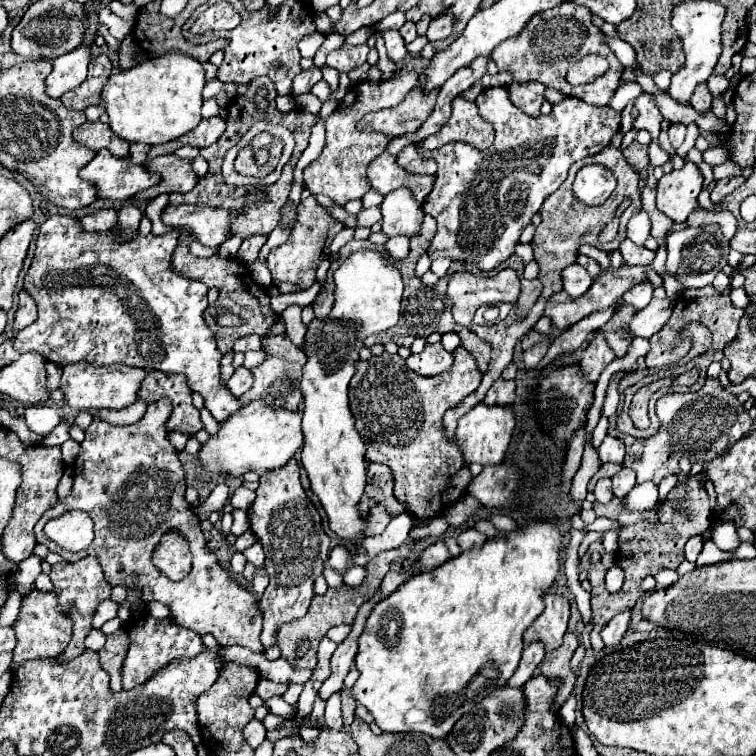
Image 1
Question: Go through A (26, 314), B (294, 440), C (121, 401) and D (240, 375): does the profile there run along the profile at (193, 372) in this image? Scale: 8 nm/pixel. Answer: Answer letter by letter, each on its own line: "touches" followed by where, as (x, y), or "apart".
A: touches (36, 310)
B: touches (232, 414)
C: touches (106, 364)
D: touches (231, 391)

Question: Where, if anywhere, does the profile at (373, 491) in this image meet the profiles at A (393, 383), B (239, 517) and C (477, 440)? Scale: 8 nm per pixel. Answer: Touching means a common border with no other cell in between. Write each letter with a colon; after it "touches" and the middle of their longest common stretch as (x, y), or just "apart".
A: touches (393, 481)
B: apart
C: apart

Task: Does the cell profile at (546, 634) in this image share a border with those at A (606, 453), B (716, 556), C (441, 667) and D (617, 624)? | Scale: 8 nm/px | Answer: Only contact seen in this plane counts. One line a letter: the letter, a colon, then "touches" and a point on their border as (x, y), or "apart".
A: apart
B: apart
C: touches (535, 617)
D: apart

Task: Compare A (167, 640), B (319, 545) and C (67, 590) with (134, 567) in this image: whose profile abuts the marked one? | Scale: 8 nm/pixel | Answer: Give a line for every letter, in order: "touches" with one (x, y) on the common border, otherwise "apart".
A: touches (185, 627)
B: touches (262, 624)
C: touches (99, 564)

